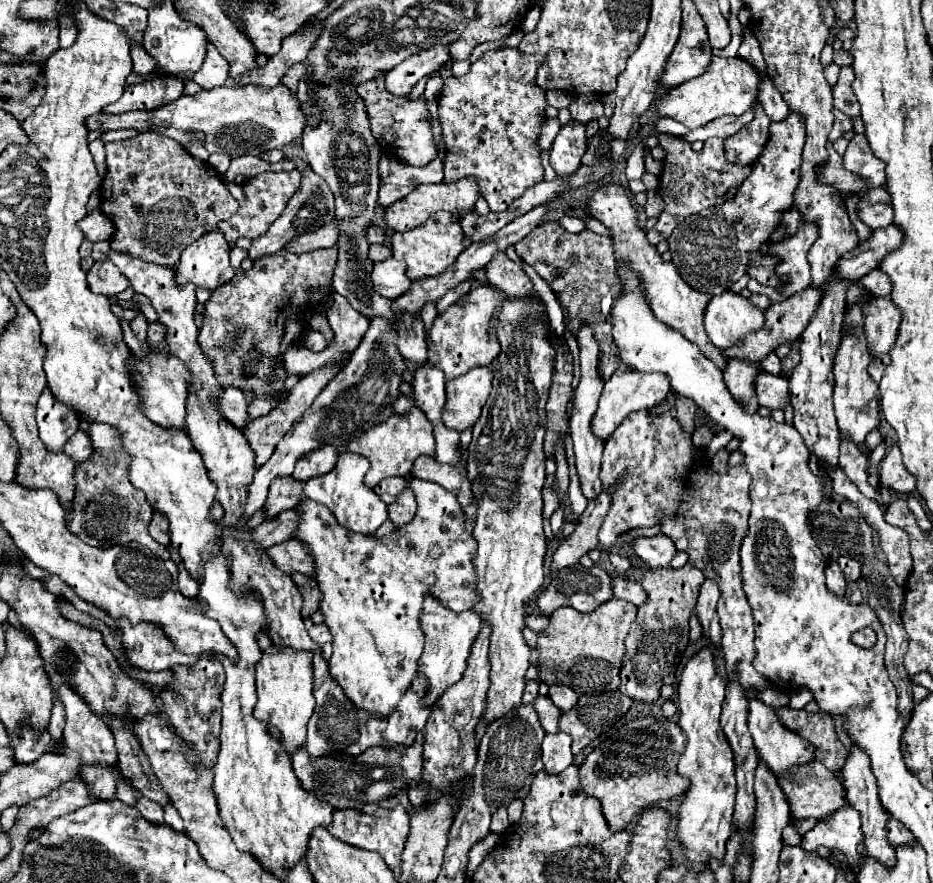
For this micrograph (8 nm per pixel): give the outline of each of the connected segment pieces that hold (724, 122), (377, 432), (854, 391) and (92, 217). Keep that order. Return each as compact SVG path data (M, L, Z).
M747 110L743 116L723 116L719 120L713 120L711 124L705 124L703 128L691 130L689 134L685 134L683 138L687 142L695 142L695 140L707 140L711 136L719 136L719 138L727 138L731 134L735 134L739 128L743 128L745 124L749 124L753 120L753 110Z
M413 406L405 414L393 414L383 424L371 428L361 438L355 438L347 446L351 452L357 452L365 458L369 458L371 468L365 476L365 482L375 488L379 480L389 476L407 476L411 474L411 468L419 456L435 456L435 436L433 436L433 424L427 420L425 412Z
M859 300L859 304L847 304L847 312L843 318L843 342L839 346L837 358L835 358L835 416L839 424L839 432L849 438L855 446L865 444L865 438L871 430L875 430L881 422L879 414L879 386L869 376L867 368L875 360L867 348L867 338L863 332L863 304L867 300Z
M97 208L87 214L83 220L79 220L79 228L85 234L87 242L99 242L99 240L109 240L113 234L113 224L103 216Z

